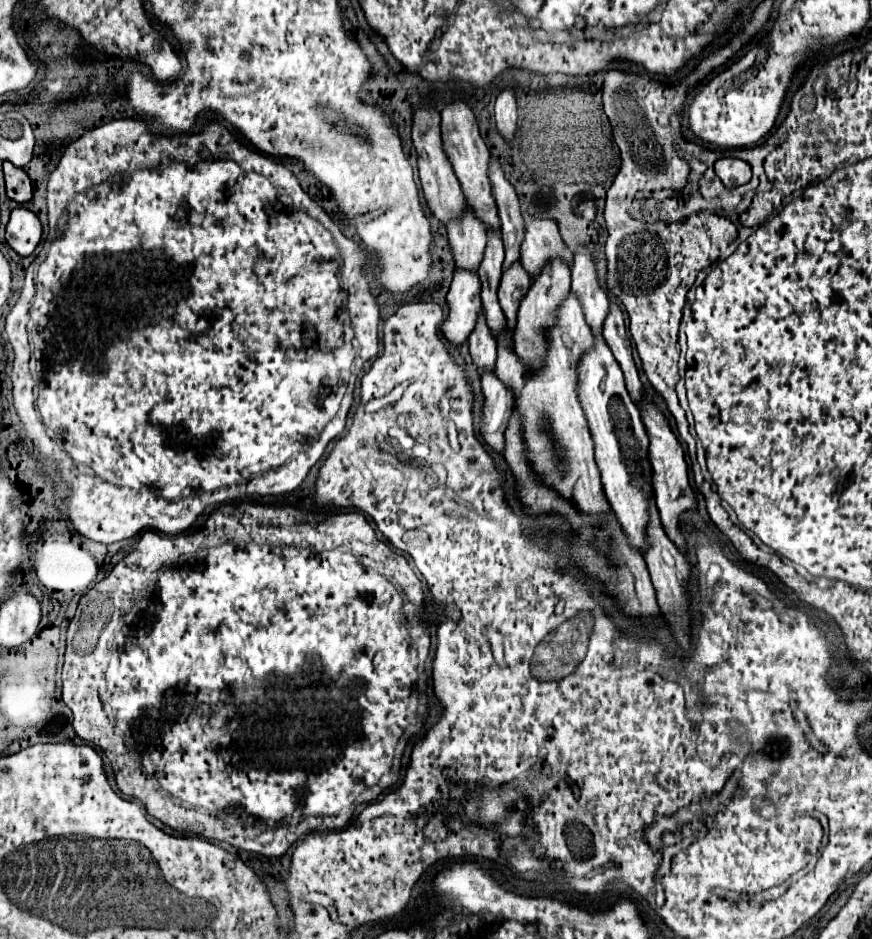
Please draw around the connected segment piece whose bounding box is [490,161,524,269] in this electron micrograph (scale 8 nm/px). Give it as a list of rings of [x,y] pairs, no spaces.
[[[490,161],[490,179],[494,197],[498,203],[498,215],[502,221],[502,241],[506,249],[504,269],[520,261],[520,245],[524,239],[524,217],[520,213],[520,203],[514,187],[504,179],[504,173],[496,161]]]

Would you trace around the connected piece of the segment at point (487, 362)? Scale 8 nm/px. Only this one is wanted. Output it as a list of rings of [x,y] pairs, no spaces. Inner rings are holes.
[[[480,313],[478,325],[474,333],[468,339],[470,345],[470,355],[478,371],[494,371],[496,367],[496,341],[492,339],[486,323],[484,323],[484,313]]]

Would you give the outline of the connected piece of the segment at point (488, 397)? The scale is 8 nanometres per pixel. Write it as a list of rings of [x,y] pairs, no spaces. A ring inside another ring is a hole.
[[[484,373],[480,383],[482,383],[484,405],[482,405],[482,413],[480,413],[478,431],[480,431],[482,439],[496,453],[504,455],[504,449],[506,449],[504,431],[506,431],[510,415],[512,415],[514,397],[506,389],[506,385],[498,381],[498,377],[494,373]]]

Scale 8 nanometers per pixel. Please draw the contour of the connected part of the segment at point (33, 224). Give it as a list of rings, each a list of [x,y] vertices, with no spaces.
[[[16,207],[6,225],[6,243],[22,257],[28,257],[42,237],[40,219],[26,207]]]

